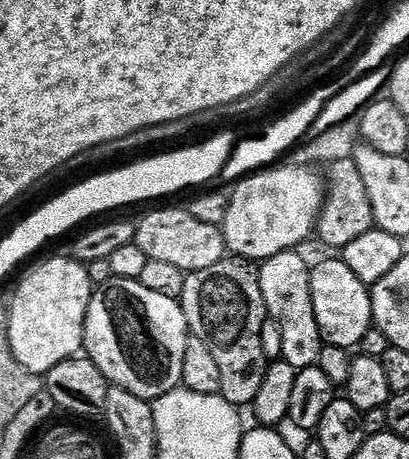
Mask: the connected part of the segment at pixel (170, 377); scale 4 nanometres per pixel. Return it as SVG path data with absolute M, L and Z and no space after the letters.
M114 278L105 286L97 287L90 299L84 328L84 354L100 368L111 387L126 389L142 399L157 400L182 386L184 352L191 337L190 325L186 323L179 299L151 292L140 280Z

